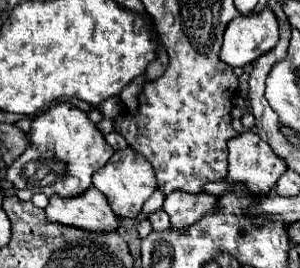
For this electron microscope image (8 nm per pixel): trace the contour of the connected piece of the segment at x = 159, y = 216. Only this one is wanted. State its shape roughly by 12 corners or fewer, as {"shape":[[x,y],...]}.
{"shape":[[164,210],[150,214],[154,230],[168,230],[170,220]]}

